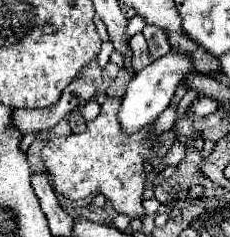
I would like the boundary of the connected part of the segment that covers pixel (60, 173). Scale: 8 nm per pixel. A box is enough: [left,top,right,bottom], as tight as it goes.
[42,98,156,220]

